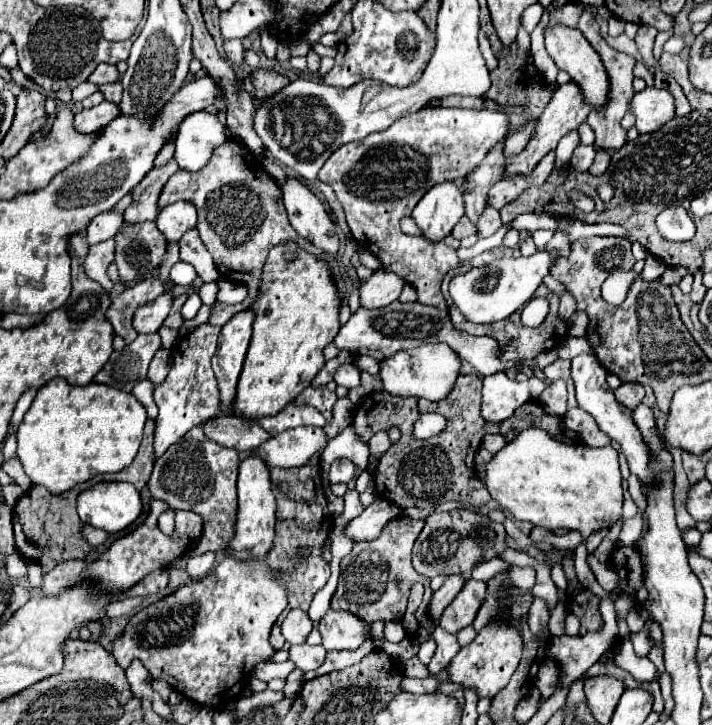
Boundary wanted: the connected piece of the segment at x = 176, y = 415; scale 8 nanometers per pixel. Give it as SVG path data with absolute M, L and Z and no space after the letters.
M202 324L176 344L172 354L172 368L166 380L154 390L154 402L158 406L158 418L154 420L154 460L158 460L172 444L176 444L192 426L202 424L218 414L218 386L210 366L218 346L218 334L218 326Z

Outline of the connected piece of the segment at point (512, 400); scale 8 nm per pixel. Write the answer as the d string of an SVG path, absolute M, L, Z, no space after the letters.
M504 372L486 376L482 388L482 408L480 414L488 424L500 424L506 418L514 414L516 408L520 408L524 402L538 398L546 386L552 384L552 380L540 380L540 378L528 378L524 382L510 380Z

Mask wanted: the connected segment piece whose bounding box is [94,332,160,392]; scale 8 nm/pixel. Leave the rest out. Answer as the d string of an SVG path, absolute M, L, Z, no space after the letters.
M138 334L138 338L124 346L120 352L112 352L106 366L94 376L94 382L132 392L138 380L146 378L148 364L160 348L160 334Z

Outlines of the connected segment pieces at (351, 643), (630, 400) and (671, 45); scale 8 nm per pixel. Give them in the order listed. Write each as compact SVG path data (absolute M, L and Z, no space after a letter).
M328 610L318 626L322 634L322 646L332 650L358 650L370 640L370 624L346 610Z
M628 382L628 384L622 384L620 388L616 388L614 396L616 396L616 400L620 404L624 404L630 410L634 410L642 402L642 398L644 398L644 388L634 384L634 382Z
M673 35L663 46L665 52L679 54L685 47L685 42L681 36Z

